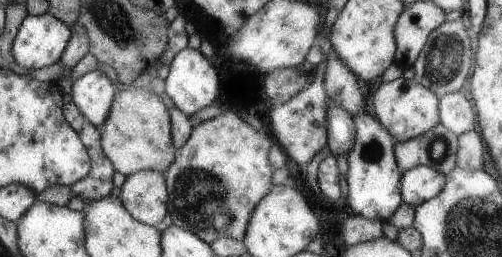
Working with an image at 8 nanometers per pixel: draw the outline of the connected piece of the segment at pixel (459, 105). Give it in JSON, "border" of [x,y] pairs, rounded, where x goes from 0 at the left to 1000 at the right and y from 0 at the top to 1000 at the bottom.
{"border":[[[902,358],[876,381],[876,459],[912,529],[950,502],[950,432],[922,362]]]}

